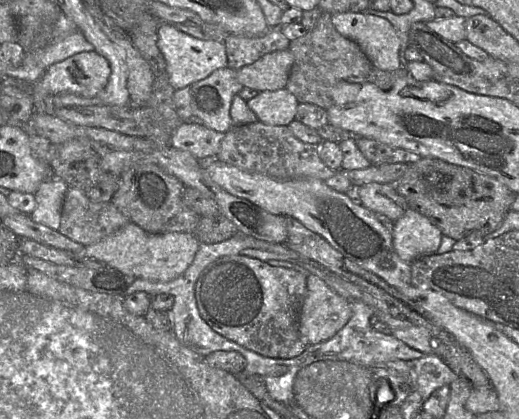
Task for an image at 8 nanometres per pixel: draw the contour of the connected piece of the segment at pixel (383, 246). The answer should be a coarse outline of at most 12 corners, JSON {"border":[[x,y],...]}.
{"border":[[201,159],[218,186],[294,217],[400,290],[394,221],[325,181],[278,181]]}

